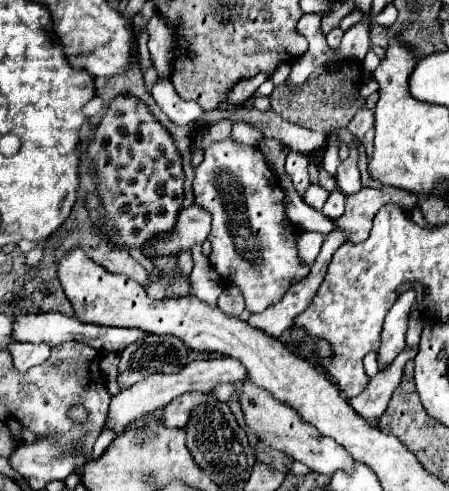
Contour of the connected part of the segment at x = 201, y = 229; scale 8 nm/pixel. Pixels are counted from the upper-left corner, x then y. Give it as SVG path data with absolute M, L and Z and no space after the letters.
M192 204L184 208L176 216L176 224L172 230L156 234L148 242L142 244L142 254L146 258L170 258L192 250L196 244L202 244L210 234L210 216L200 206Z

